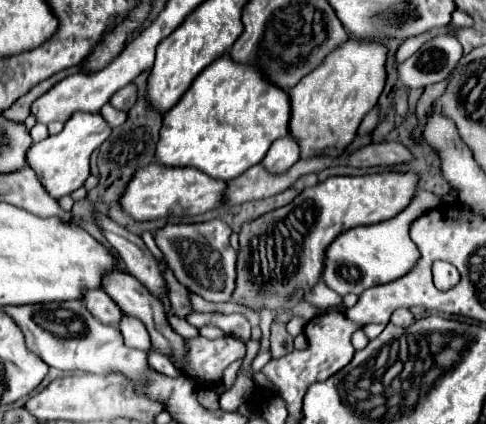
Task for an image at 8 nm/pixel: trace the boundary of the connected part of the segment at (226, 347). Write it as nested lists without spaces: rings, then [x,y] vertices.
[[[195,337],[187,341],[189,347],[189,371],[187,377],[197,387],[207,387],[211,383],[219,383],[225,367],[245,355],[245,345],[235,337],[221,337],[209,341],[205,337]]]

